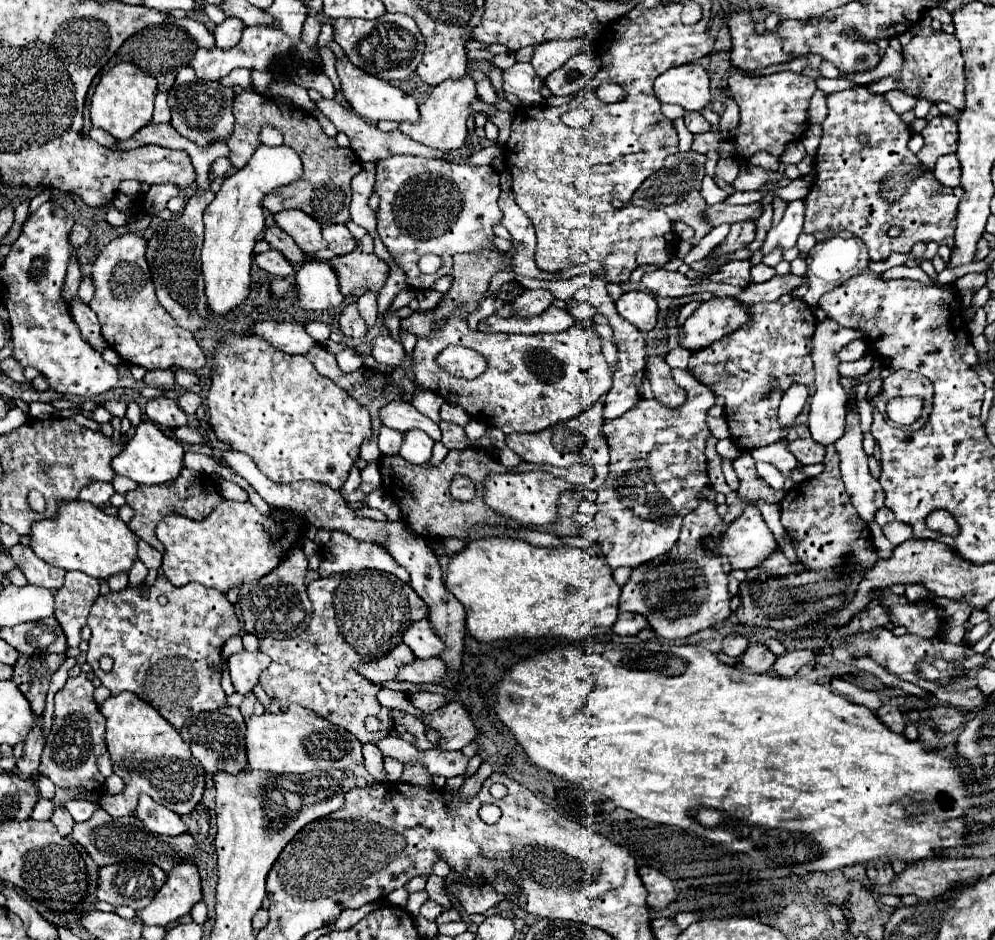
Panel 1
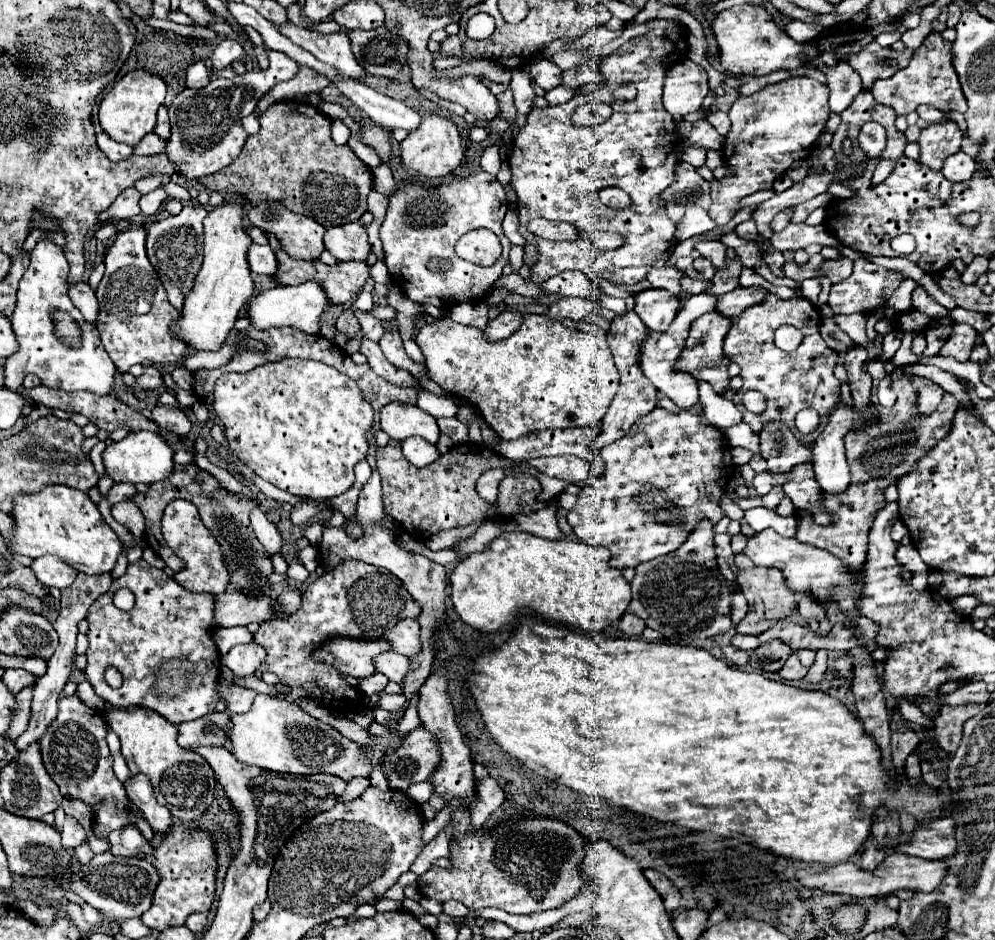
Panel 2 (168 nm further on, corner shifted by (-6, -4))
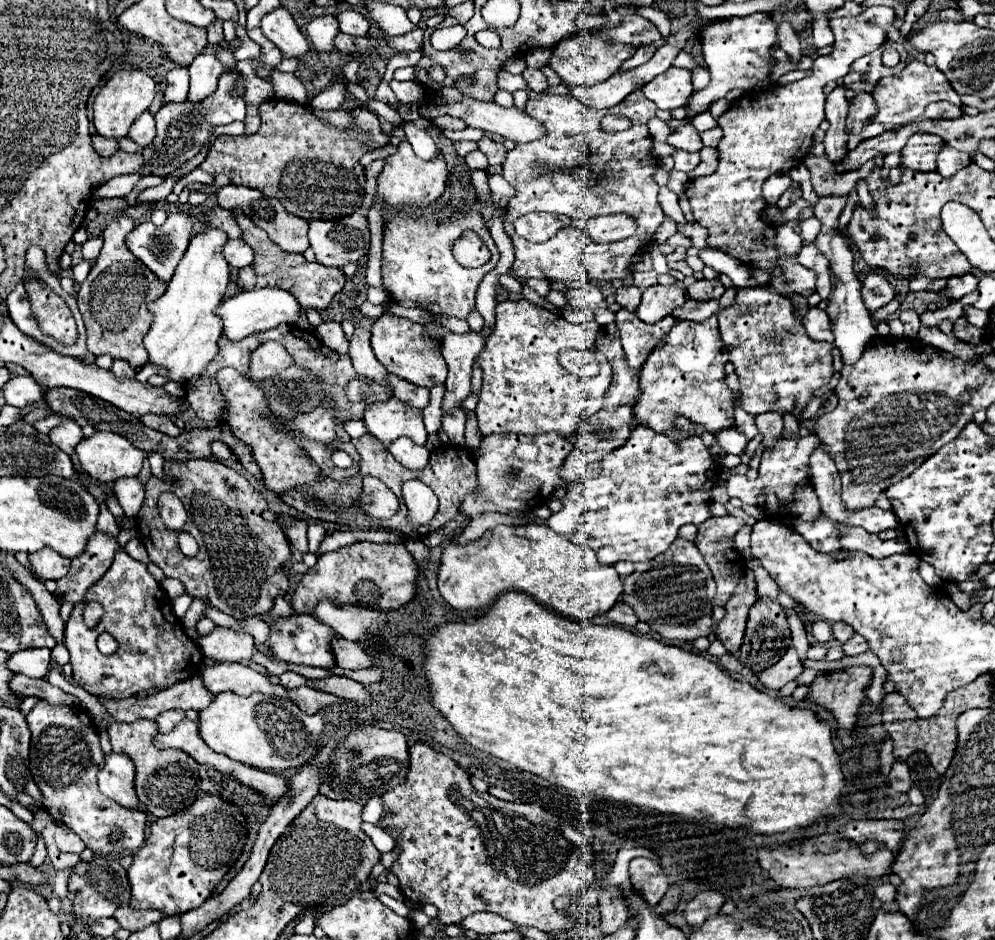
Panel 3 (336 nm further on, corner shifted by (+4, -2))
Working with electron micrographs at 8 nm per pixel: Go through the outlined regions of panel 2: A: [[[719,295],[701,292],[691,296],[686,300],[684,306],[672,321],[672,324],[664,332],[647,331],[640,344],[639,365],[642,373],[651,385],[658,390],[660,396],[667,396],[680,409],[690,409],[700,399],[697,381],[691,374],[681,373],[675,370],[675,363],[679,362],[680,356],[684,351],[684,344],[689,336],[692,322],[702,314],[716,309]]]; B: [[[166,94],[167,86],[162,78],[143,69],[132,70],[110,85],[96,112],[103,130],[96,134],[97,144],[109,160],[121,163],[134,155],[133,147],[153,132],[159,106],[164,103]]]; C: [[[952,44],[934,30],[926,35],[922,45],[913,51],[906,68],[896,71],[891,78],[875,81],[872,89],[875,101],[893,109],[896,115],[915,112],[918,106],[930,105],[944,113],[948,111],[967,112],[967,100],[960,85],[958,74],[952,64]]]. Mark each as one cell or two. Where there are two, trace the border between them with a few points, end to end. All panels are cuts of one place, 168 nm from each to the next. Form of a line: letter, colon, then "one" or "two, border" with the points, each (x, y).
A: one
B: two, border (103, 132), (105, 131), (114, 139), (132, 147)
C: one

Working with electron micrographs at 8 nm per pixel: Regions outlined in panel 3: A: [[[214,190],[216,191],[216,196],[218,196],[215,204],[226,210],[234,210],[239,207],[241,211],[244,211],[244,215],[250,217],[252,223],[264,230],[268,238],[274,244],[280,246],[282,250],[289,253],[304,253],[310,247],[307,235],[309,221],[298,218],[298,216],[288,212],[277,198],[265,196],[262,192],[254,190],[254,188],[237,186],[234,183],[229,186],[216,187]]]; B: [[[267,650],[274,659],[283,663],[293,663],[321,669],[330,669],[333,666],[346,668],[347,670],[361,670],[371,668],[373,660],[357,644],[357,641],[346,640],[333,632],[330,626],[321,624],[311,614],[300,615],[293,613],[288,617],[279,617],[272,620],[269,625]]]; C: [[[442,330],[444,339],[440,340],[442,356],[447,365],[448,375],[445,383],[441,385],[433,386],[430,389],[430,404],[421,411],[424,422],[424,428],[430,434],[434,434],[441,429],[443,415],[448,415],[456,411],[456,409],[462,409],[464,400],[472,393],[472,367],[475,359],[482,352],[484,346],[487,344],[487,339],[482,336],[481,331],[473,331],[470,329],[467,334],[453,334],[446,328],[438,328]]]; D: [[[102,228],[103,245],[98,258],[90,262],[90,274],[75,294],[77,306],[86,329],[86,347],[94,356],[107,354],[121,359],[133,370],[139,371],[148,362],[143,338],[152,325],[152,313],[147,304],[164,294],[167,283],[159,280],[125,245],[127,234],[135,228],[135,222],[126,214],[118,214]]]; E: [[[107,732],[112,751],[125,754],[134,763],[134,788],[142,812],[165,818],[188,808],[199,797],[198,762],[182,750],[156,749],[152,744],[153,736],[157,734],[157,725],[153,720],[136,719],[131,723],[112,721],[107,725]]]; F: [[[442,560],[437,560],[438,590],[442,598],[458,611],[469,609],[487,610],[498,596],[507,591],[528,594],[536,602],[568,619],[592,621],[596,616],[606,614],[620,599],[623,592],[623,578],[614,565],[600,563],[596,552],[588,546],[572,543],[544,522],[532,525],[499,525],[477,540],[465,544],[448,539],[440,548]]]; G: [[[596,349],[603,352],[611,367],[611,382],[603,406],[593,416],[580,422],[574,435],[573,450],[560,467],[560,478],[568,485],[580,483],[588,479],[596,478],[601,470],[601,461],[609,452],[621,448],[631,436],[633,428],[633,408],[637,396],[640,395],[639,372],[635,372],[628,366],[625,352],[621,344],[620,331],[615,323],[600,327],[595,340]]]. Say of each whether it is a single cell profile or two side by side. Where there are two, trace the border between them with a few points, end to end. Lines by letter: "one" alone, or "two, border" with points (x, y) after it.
A: one
B: two, border (338, 637), (335, 636), (329, 643), (336, 665)
C: two, border (445, 383), (445, 390), (440, 405), (442, 415)
D: one
E: one
F: one
G: one

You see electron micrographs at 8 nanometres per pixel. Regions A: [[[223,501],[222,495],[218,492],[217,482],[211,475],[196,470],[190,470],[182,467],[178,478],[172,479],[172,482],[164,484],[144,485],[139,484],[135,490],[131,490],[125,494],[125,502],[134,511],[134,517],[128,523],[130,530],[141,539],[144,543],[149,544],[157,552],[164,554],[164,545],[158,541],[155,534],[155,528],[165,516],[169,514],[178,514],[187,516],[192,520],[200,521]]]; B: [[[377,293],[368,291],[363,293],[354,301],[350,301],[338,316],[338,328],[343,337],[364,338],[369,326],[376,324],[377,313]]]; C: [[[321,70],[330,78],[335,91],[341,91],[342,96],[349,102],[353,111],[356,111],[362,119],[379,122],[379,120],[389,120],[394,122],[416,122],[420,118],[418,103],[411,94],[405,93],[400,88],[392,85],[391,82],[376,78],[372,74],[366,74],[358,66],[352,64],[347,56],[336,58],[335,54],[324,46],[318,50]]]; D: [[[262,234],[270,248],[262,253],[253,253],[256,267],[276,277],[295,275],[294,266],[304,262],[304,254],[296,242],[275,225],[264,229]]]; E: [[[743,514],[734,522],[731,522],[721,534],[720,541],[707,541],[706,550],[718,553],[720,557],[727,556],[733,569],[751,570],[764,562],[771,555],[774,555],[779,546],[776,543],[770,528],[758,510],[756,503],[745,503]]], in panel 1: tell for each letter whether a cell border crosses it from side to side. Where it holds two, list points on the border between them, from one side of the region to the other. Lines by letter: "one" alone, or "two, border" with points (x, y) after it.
A: one
B: two, border (354, 300), (357, 312), (367, 327)
C: two, border (335, 57), (335, 71), (341, 90)
D: two, border (270, 248), (275, 248), (293, 267)
E: one

